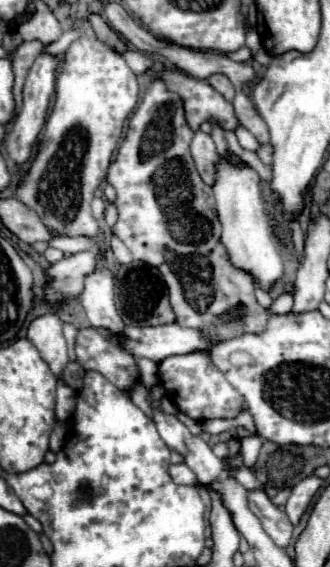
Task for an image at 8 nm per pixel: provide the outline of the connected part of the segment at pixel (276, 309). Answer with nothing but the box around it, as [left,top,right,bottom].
[268,291,294,315]

